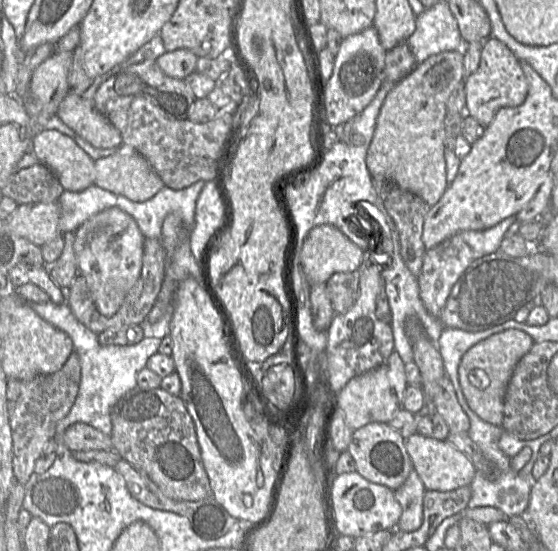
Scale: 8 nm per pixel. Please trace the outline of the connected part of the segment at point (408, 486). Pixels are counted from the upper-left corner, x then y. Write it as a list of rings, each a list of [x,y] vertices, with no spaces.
[[[413,469],[394,495],[402,508],[396,529],[404,532],[417,530],[423,520],[423,497],[426,489]]]

